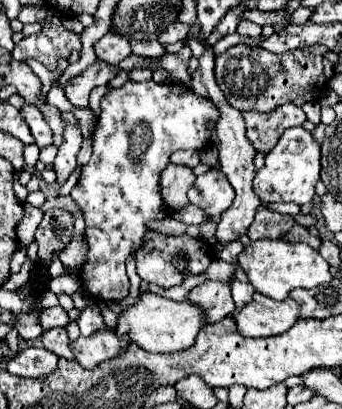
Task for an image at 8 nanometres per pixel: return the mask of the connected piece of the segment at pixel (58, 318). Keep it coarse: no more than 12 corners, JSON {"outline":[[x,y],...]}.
{"outline":[[61,305],[41,311],[43,329],[65,327],[69,319]]}

